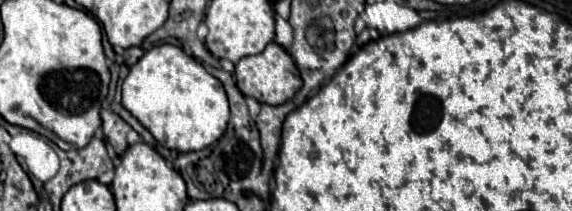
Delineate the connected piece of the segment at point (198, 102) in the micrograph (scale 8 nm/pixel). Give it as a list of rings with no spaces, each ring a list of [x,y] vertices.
[[[160,44],[148,50],[122,84],[122,106],[166,148],[178,152],[202,150],[224,134],[228,124],[228,98],[220,80],[206,72],[180,46]]]

